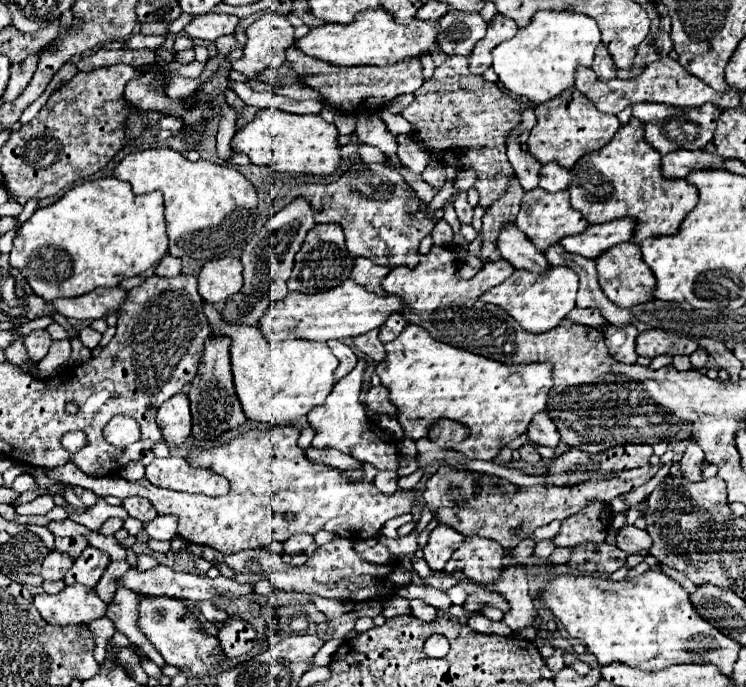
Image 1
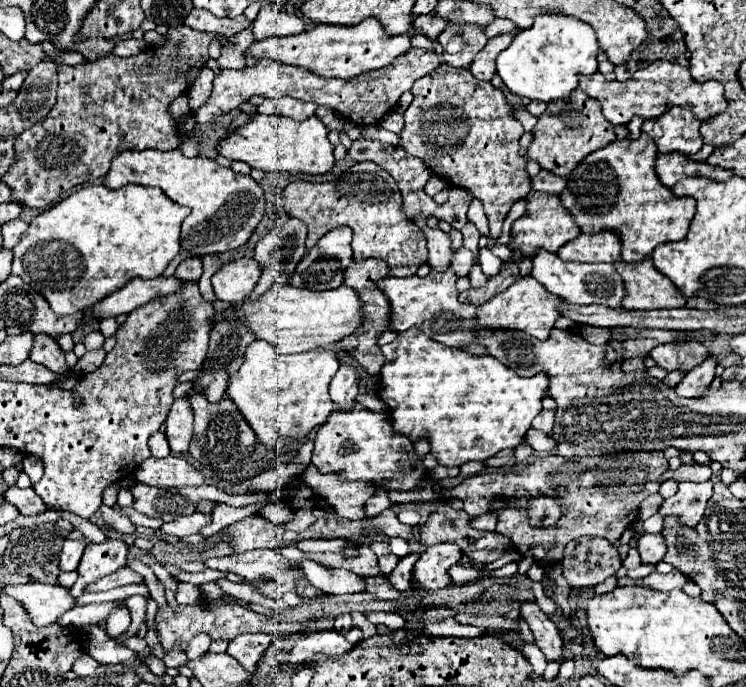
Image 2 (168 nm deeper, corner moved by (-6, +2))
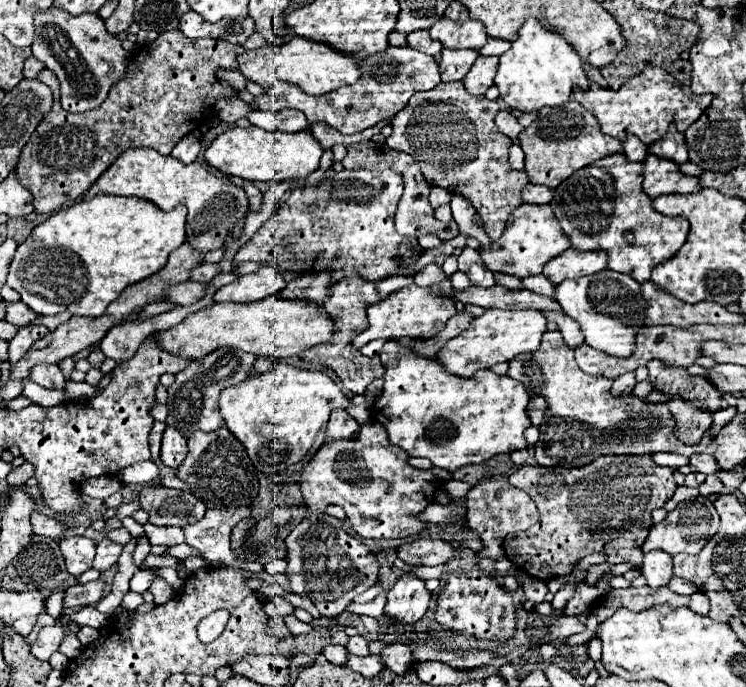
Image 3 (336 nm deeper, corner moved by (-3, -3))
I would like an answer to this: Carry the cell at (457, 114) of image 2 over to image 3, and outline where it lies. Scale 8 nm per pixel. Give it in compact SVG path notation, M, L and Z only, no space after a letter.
M461 81L439 83L409 99L407 107L393 117L393 133L387 137L387 147L409 153L431 187L443 187L469 199L493 241L503 233L513 209L523 203L521 191L529 183L527 173L511 169L507 161L513 141L497 129L497 111L497 101L467 93Z

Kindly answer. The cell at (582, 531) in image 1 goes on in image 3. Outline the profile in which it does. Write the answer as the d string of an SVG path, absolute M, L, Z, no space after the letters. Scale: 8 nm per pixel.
M605 455L585 467L519 467L511 477L511 485L525 491L539 507L537 525L523 533L507 535L503 549L507 559L521 567L527 575L537 579L561 577L571 571L571 559L581 559L595 551L605 551L611 563L621 563L631 559L641 567L641 545L647 539L651 527L651 511L663 507L675 493L677 485L673 481L673 469L657 465L649 455Z

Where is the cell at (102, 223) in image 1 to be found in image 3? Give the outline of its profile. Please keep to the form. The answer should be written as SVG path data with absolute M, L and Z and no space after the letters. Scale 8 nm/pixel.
M95 195L89 201L79 199L71 207L59 209L47 221L31 229L29 237L17 247L7 283L21 295L21 301L39 315L57 315L61 311L89 317L103 315L107 305L115 301L127 285L143 281L159 271L169 253L183 245L185 217L187 207L175 207L173 211L165 213L151 205L151 201L139 197Z

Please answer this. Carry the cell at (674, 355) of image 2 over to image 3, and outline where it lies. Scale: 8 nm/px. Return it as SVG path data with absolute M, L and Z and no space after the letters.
M651 359L647 367L649 367L649 381L653 383L655 389L661 389L671 397L681 395L683 399L697 399L703 403L699 407L711 413L721 409L719 393L713 387L713 383L709 383L705 377L693 377L687 373L685 367L667 365L659 359Z

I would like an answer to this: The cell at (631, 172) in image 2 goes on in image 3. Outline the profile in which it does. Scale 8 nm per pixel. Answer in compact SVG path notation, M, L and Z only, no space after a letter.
M615 153L583 167L581 171L575 171L575 175L565 179L555 189L555 195L551 201L551 209L575 249L607 251L609 253L607 267L617 273L627 273L639 283L649 281L651 269L663 263L665 259L673 257L681 249L689 233L689 221L683 215L667 217L653 209L653 199L643 191L641 183L643 183L643 163L631 163L623 153Z

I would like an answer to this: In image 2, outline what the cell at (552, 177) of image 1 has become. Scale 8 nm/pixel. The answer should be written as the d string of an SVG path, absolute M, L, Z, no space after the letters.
M540 170L534 178L532 178L532 190L538 192L548 192L548 194L560 194L566 186L566 178L558 178L552 172Z

